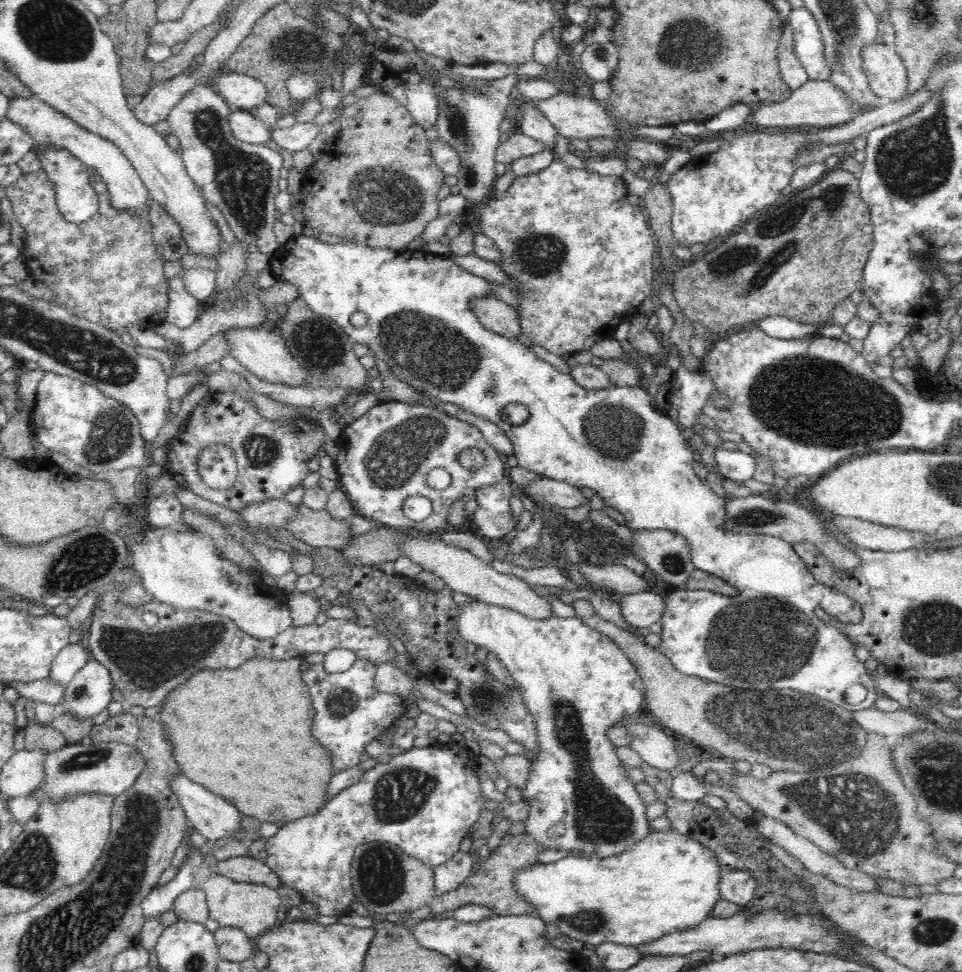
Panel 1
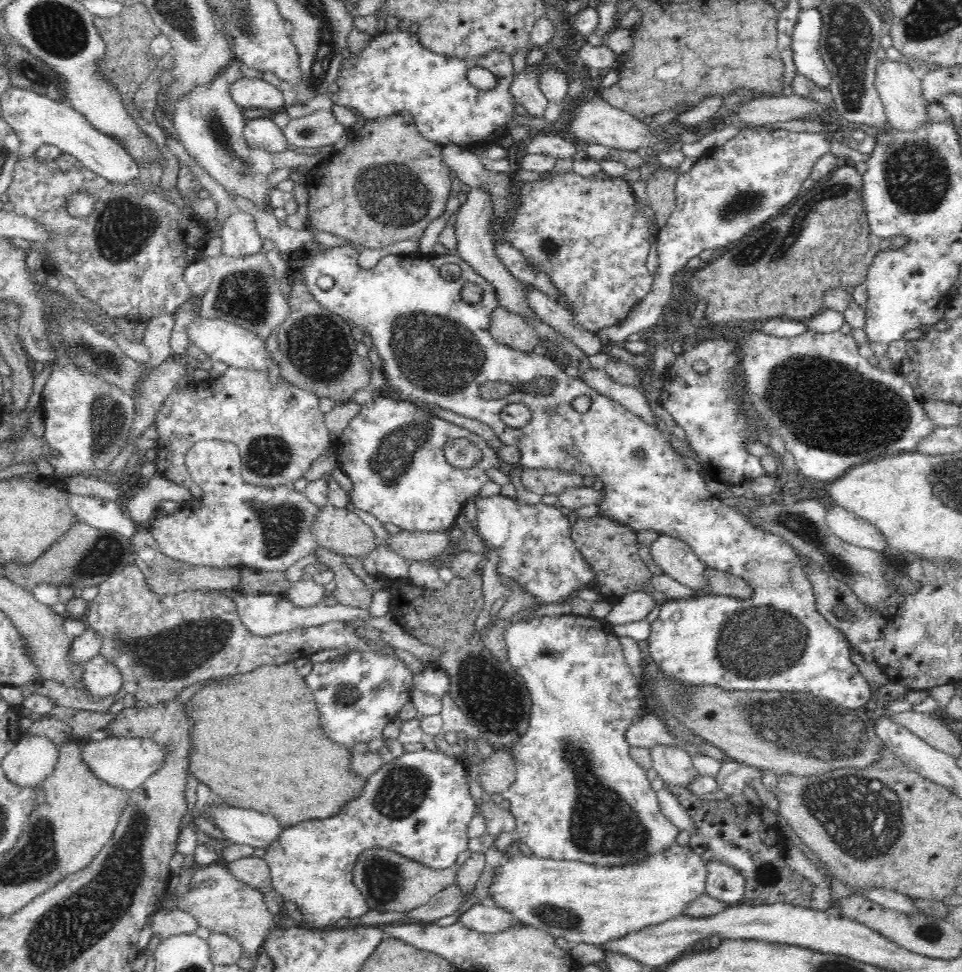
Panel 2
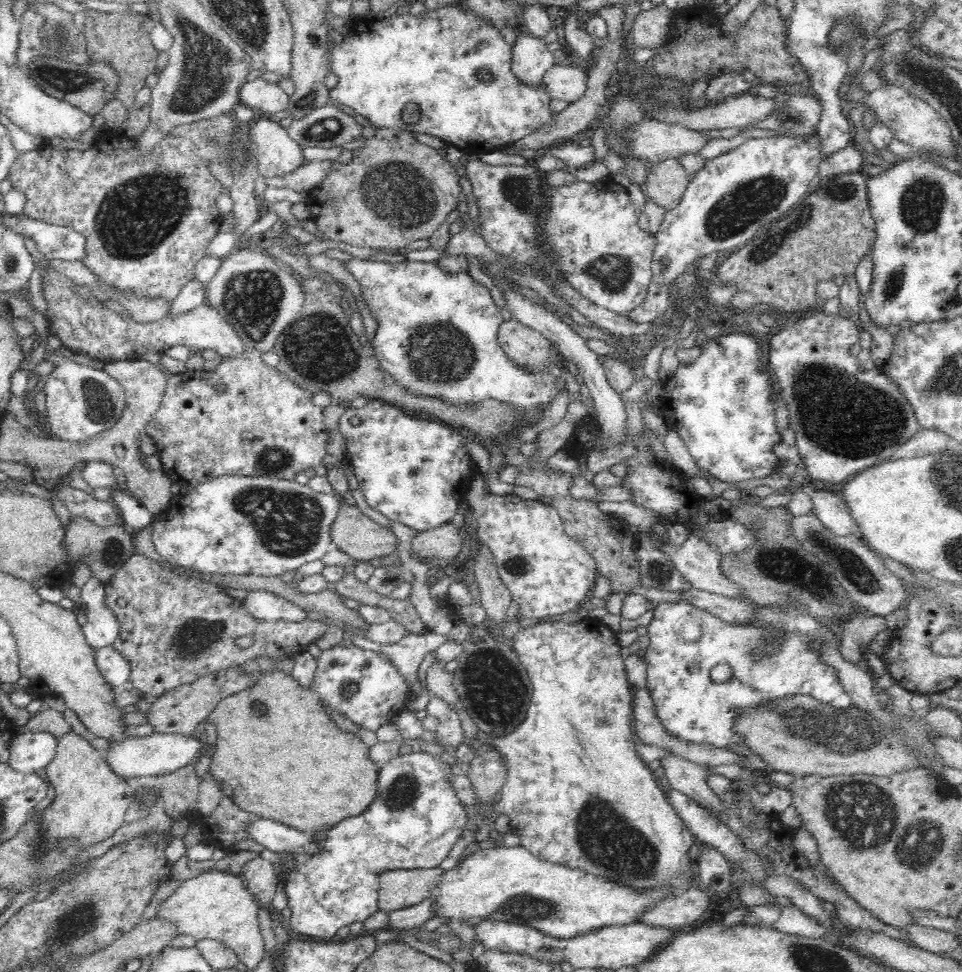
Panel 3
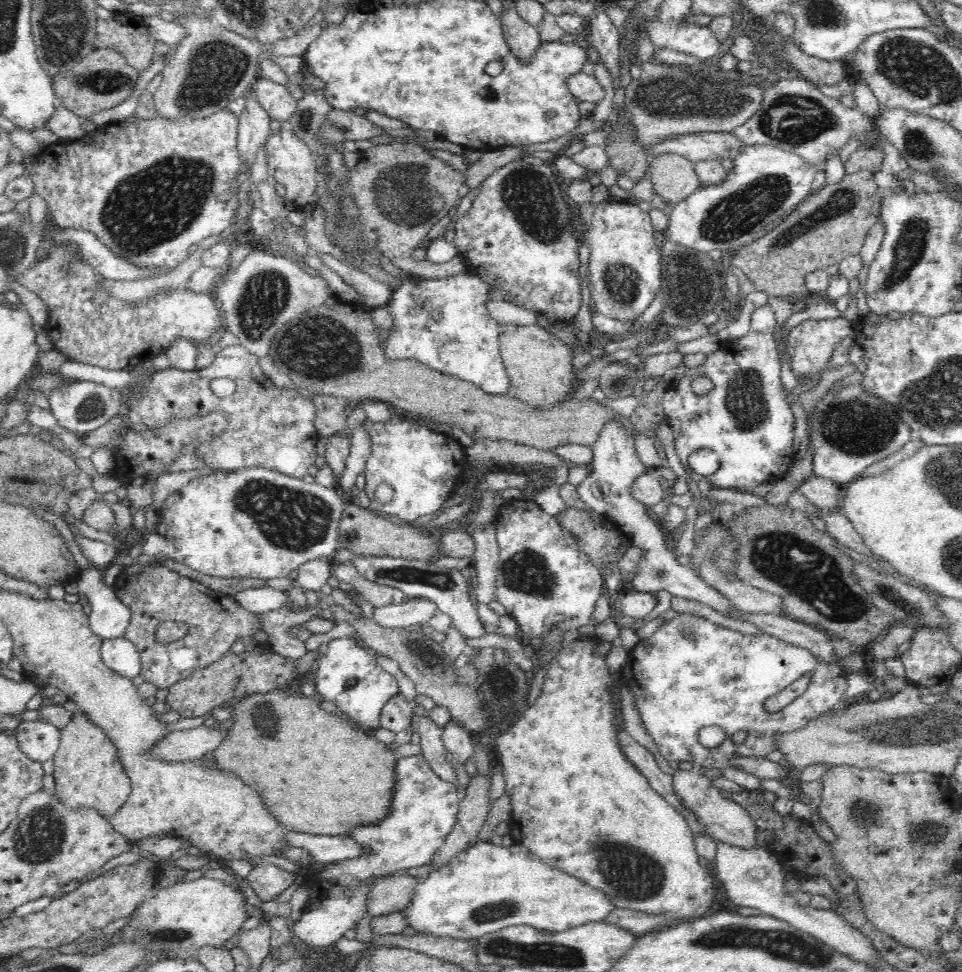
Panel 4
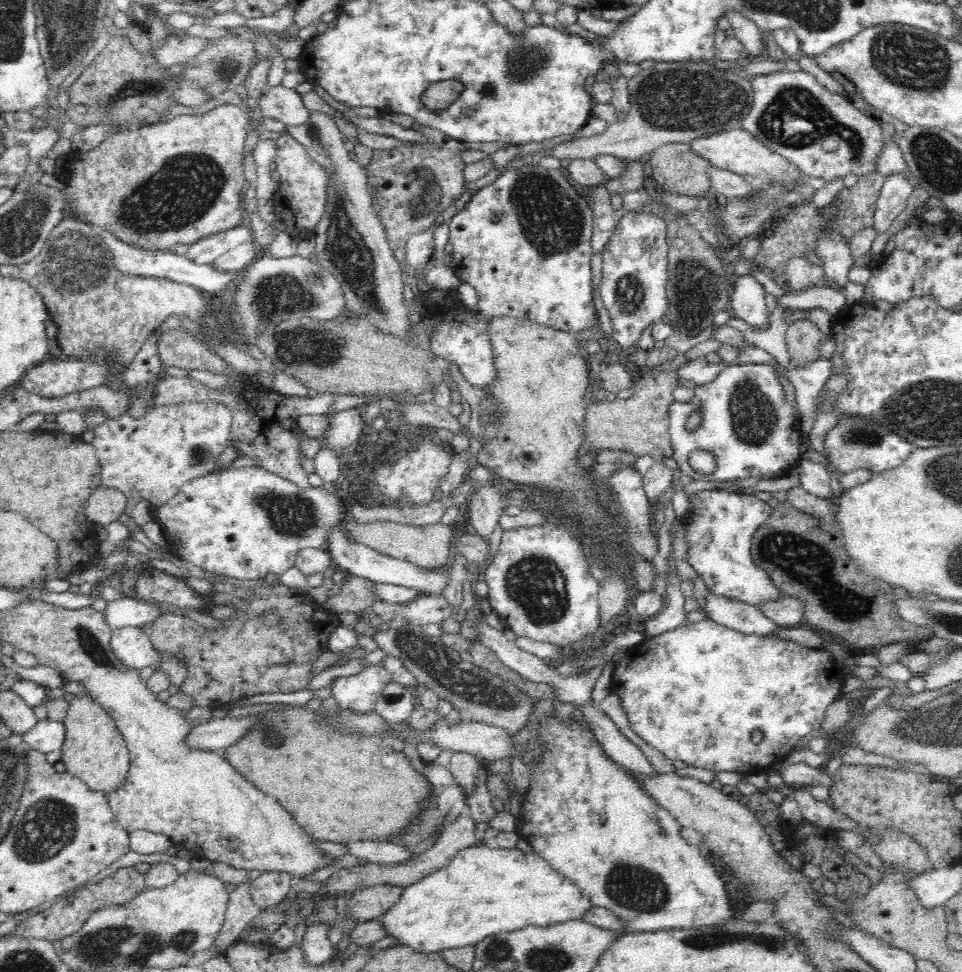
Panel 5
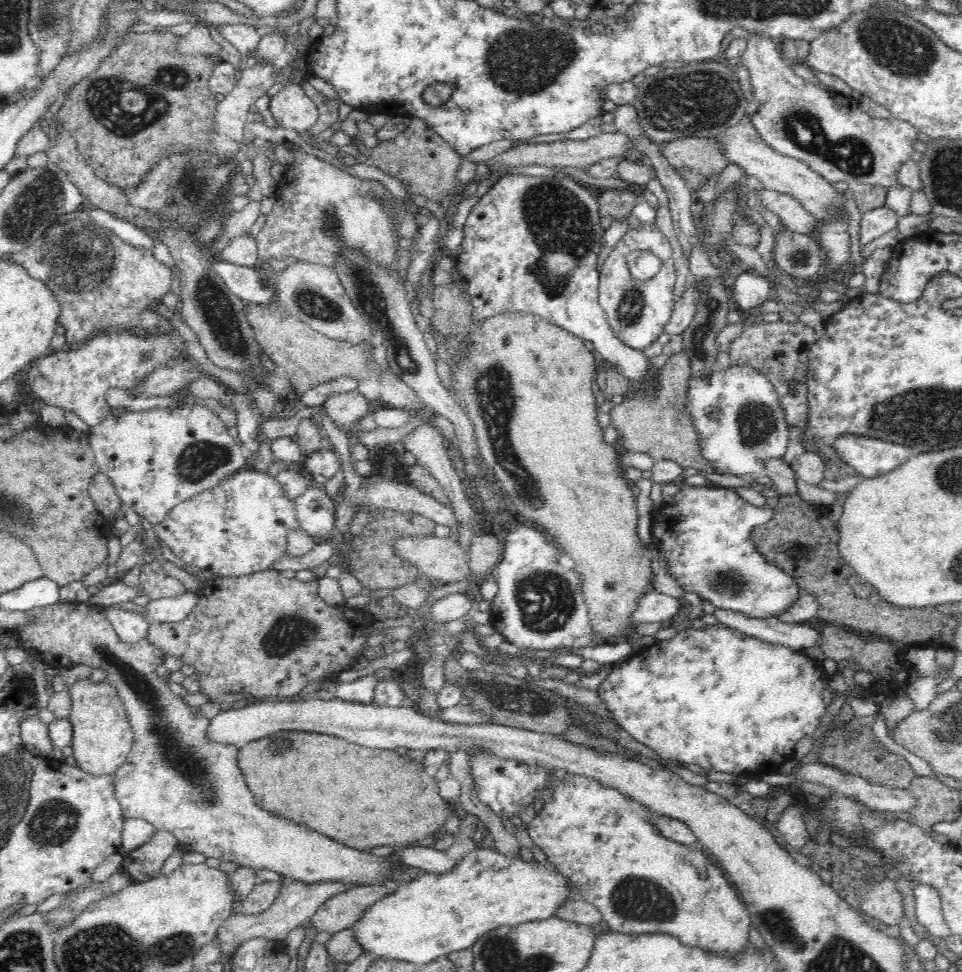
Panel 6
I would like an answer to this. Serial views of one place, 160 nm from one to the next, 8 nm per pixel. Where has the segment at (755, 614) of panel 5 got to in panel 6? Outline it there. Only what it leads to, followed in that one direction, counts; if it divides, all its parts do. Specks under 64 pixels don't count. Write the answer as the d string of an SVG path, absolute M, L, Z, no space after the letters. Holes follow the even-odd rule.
M716 609L714 614L721 624L774 645L780 644L794 651L819 647L818 630L810 626L787 623L780 619L752 619L739 612L721 611L720 609Z

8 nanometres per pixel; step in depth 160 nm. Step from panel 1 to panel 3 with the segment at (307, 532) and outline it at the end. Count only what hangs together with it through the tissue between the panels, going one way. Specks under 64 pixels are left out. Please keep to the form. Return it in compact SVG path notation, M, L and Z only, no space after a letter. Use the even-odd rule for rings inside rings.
M341 505L331 533L333 546L357 561L386 557L403 545L392 529L371 520L356 505Z

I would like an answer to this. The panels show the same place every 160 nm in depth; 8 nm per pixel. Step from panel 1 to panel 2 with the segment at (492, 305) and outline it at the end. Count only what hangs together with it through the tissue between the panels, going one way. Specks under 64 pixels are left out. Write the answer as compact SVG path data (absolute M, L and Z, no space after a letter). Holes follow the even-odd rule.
M500 306L492 317L490 332L499 342L512 350L532 354L536 346L540 346L540 336L534 326L530 326L524 318L516 316Z

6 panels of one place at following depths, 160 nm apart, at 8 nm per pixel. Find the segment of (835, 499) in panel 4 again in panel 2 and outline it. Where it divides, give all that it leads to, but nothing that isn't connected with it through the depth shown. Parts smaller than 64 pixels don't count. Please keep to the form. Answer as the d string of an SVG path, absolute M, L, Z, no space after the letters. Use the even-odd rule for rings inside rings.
M827 501L827 511L825 512L827 525L832 532L842 540L856 544L860 547L872 550L887 552L883 536L866 519L861 519L856 513L849 511L836 502Z

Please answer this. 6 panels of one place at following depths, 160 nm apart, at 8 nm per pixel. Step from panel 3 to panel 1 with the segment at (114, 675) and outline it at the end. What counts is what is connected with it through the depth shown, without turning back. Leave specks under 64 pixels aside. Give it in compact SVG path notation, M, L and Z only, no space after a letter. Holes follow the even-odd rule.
M91 658L67 684L64 713L70 712L79 720L96 717L112 703L114 687L108 668Z

